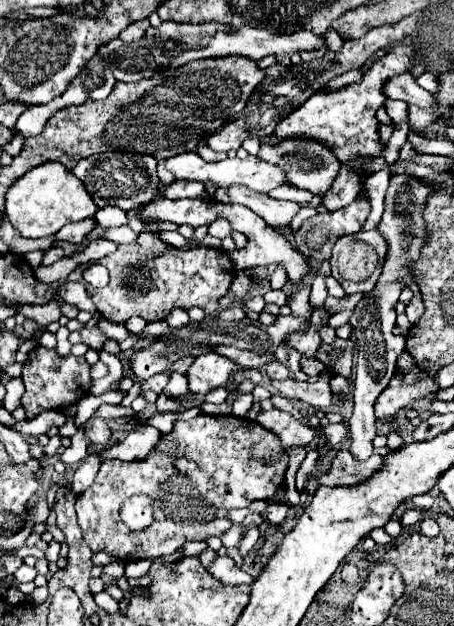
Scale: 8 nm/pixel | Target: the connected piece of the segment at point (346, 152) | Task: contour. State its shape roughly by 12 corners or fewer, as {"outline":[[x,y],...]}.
{"outline":[[389,49],[357,85],[319,91],[275,137],[313,137],[343,163],[383,157],[385,83],[417,49]]}

